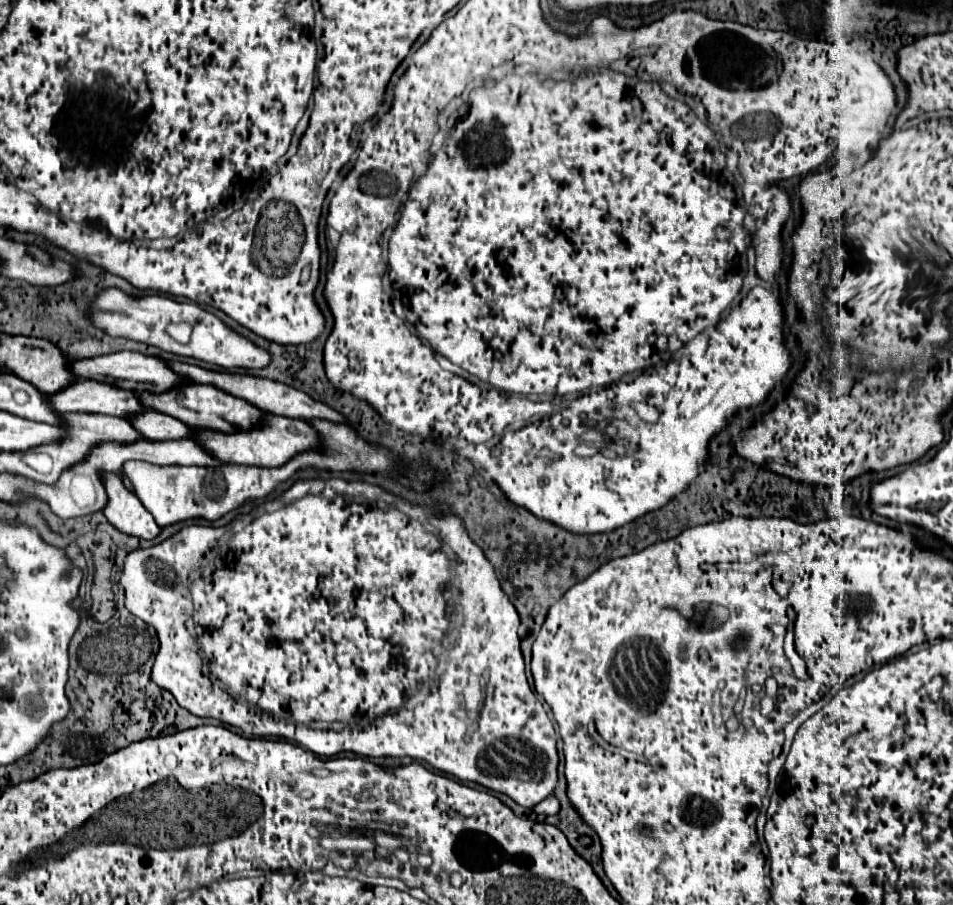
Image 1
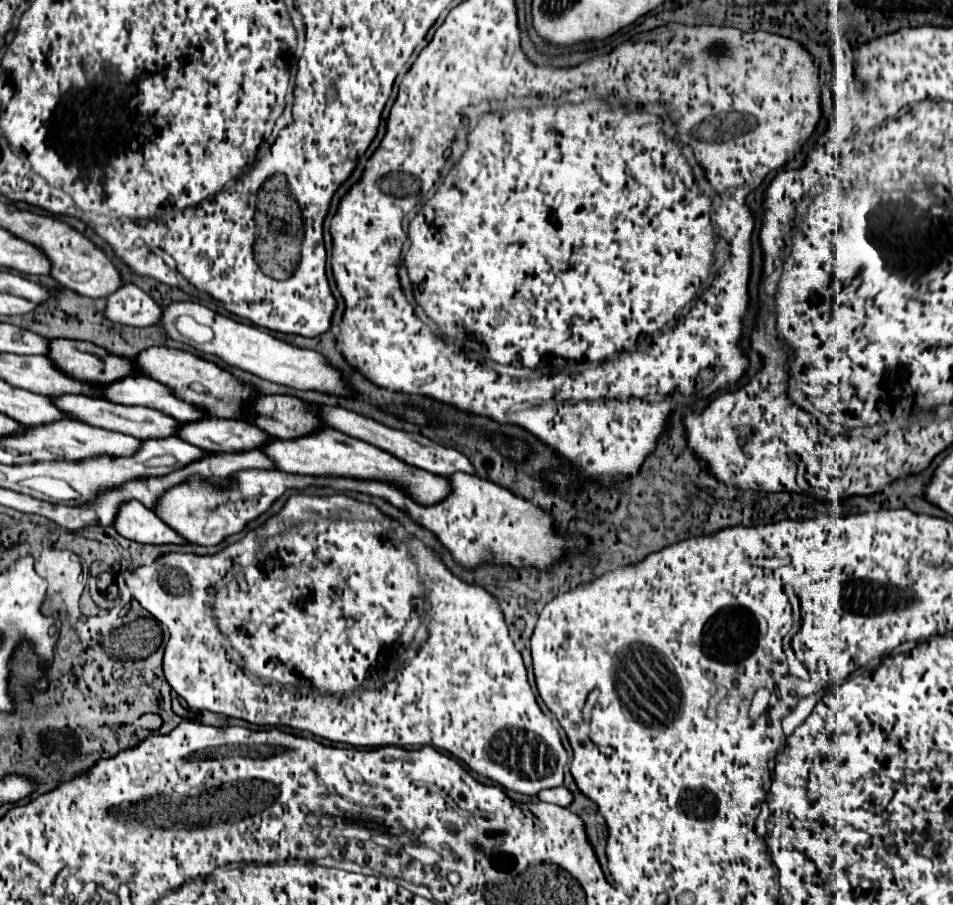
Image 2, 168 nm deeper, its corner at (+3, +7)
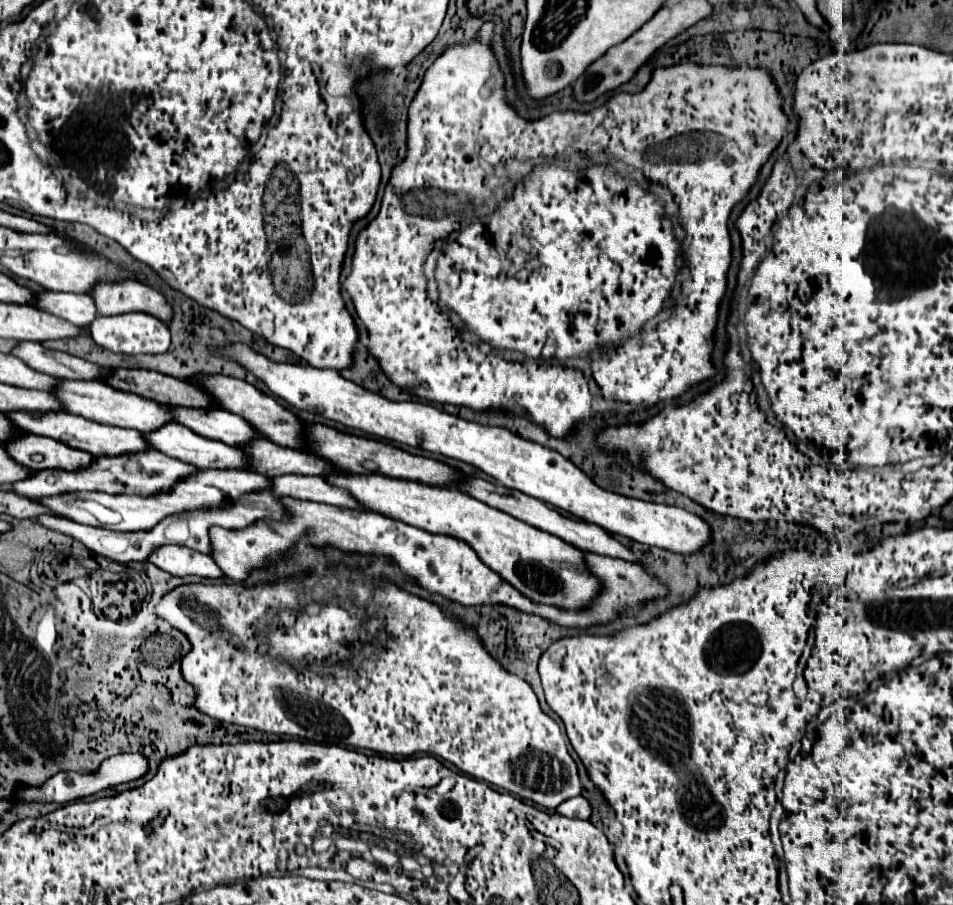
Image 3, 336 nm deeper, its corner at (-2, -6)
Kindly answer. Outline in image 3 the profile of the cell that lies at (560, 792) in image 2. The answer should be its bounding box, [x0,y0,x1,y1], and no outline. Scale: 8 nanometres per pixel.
[557,797,591,819]

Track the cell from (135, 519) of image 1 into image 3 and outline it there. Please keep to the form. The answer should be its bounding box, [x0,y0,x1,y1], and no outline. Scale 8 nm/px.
[149,545,223,579]

